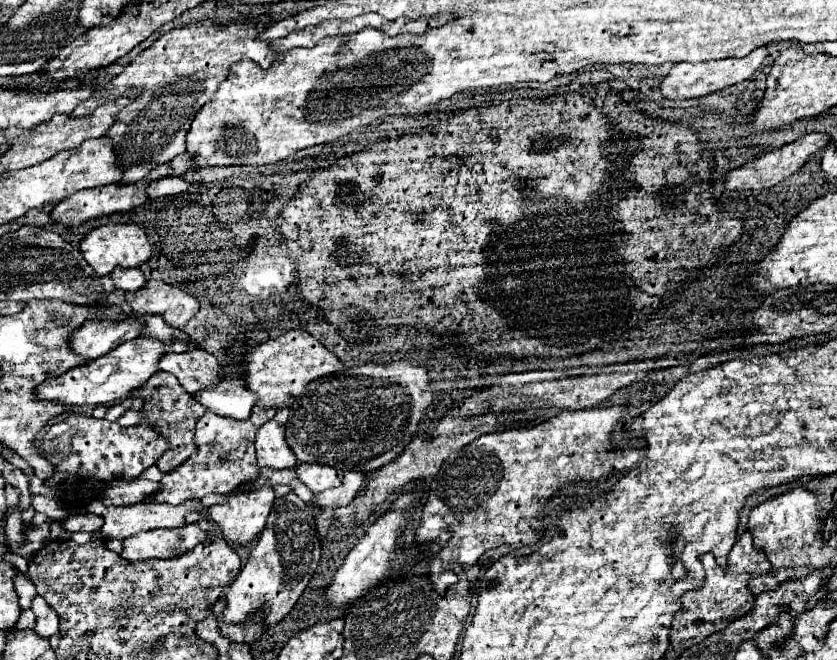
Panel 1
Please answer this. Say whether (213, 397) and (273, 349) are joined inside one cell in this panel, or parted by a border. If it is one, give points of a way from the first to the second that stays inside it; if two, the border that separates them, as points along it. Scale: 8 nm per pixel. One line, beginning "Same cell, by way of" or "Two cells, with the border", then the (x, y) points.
Two cells, with the border (256, 406), (257, 396), (254, 391), (247, 387), (243, 363), (245, 363), (245, 357), (250, 353), (250, 350), (253, 350), (257, 345)

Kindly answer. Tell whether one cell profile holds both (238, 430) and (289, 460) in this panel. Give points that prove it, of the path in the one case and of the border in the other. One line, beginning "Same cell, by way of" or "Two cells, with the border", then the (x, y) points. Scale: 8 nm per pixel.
Two cells, with the border (260, 468), (256, 458), (256, 434), (261, 425), (267, 423), (276, 415), (278, 409)

